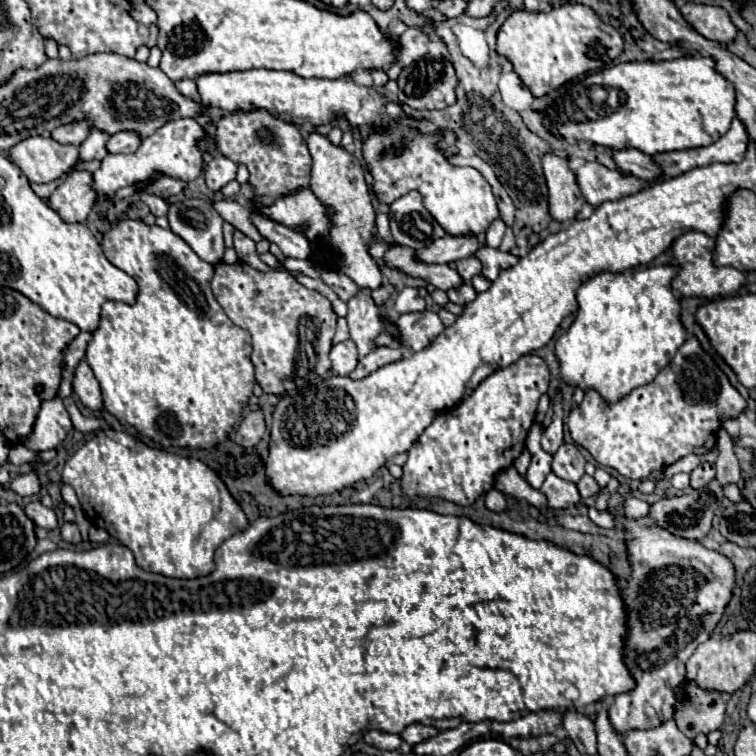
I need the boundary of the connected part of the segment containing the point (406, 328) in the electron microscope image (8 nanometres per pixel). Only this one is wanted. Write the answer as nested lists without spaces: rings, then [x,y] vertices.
[[[431,310],[401,314],[395,320],[395,326],[401,346],[405,346],[411,352],[423,350],[427,342],[431,342],[437,334],[443,332],[443,322]]]

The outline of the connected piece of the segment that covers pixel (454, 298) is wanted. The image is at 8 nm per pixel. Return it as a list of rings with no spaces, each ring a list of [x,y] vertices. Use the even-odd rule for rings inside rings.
[[[463,282],[463,286],[459,286],[459,288],[455,288],[455,290],[449,290],[447,294],[449,294],[449,300],[451,300],[451,302],[461,304],[461,306],[465,306],[467,302],[471,302],[471,300],[477,296],[477,292],[473,290],[473,286],[471,286],[469,282]]]

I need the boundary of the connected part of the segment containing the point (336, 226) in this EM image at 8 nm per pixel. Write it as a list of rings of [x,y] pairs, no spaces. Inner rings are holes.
[[[311,134],[309,140],[307,140],[307,146],[309,146],[309,152],[313,156],[313,168],[311,168],[311,190],[315,192],[315,196],[329,204],[335,214],[333,214],[333,224],[331,224],[331,246],[333,246],[333,252],[337,256],[337,268],[341,272],[345,272],[359,288],[367,288],[367,290],[375,290],[381,286],[381,272],[375,264],[375,260],[369,256],[367,252],[367,246],[371,240],[375,240],[377,236],[377,230],[375,230],[375,210],[371,206],[371,196],[369,196],[369,190],[367,190],[367,184],[365,184],[365,178],[363,178],[363,168],[359,164],[359,160],[353,156],[353,154],[347,154],[341,146],[333,146],[325,136],[321,134]]]

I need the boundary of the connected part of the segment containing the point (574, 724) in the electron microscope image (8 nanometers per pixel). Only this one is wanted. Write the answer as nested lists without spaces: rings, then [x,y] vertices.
[[[565,710],[567,718],[563,718],[563,728],[567,730],[569,738],[577,746],[581,754],[597,754],[597,738],[593,720],[587,718],[583,710]]]

